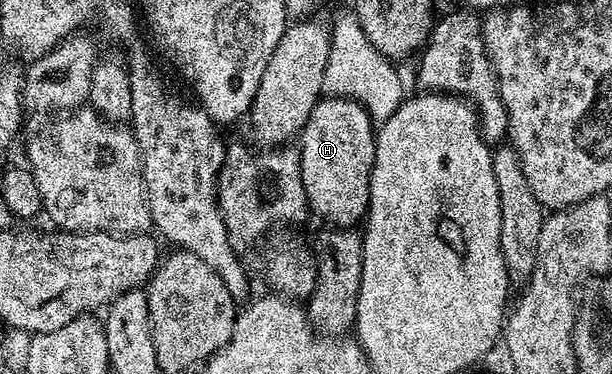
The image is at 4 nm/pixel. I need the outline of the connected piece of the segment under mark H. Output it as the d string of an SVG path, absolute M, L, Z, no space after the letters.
M322 97L315 104L307 124L299 135L301 152L301 175L303 188L307 192L309 210L319 217L326 218L333 228L353 228L357 221L364 219L369 212L369 189L371 172L375 164L375 123L361 103L353 98Z

